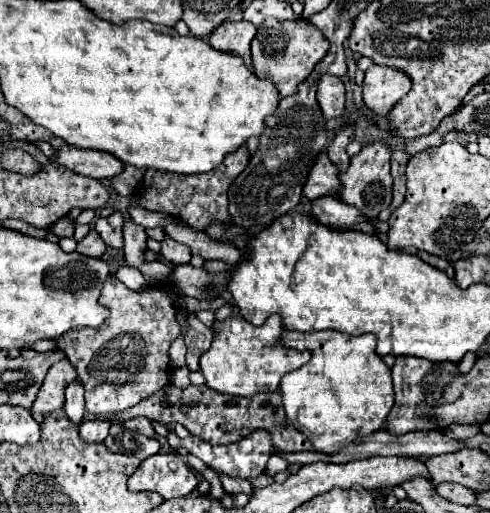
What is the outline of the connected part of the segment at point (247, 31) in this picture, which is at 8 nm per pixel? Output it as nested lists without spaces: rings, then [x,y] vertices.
[[[248,21],[238,23],[222,23],[214,33],[210,35],[210,45],[222,53],[238,55],[244,59],[246,67],[252,71],[252,59],[250,59],[250,41],[256,35],[256,27]]]

